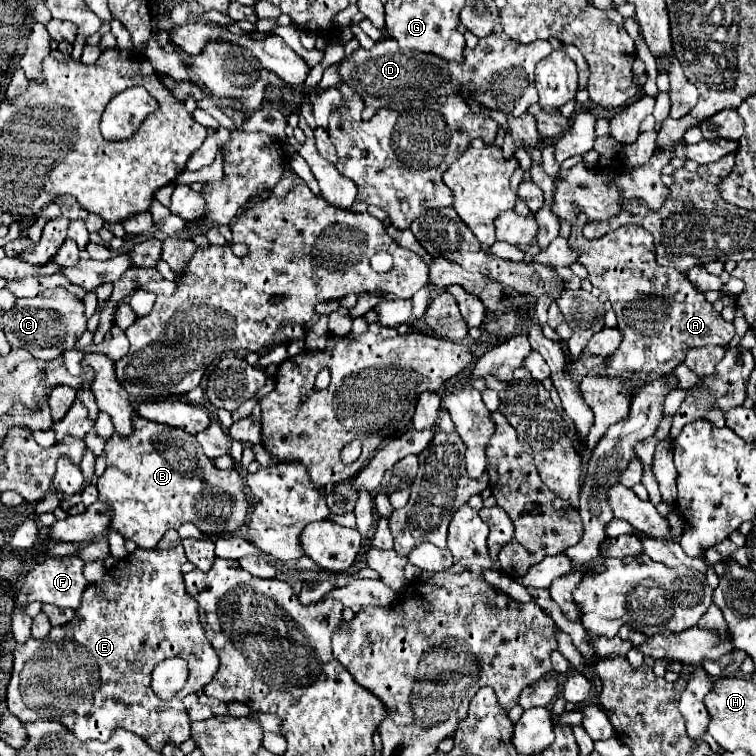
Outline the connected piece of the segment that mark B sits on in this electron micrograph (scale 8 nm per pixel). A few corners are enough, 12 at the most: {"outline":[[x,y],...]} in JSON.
{"outline":[[145,418],[105,444],[113,530],[155,548],[169,528],[245,524],[235,468]]}

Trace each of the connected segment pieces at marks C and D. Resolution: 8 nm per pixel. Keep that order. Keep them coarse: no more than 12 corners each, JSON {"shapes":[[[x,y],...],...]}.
{"shapes":[[[63,286],[3,314],[11,348],[73,350],[83,300]],[[489,34],[453,64],[391,36],[339,62],[363,120],[469,90],[507,116],[537,102],[547,40]]]}

